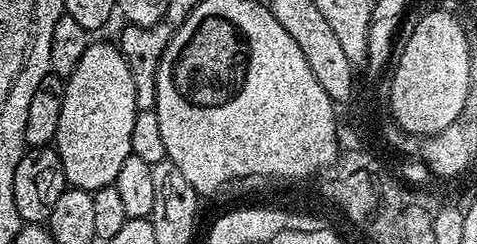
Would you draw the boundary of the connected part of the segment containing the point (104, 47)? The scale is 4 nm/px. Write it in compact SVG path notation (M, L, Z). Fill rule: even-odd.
M90 40L83 51L78 65L65 81L63 111L59 111L59 127L55 138L55 148L63 163L65 180L74 189L102 189L116 182L123 159L131 156L131 127L135 127L137 114L135 79L131 67L127 67L120 48L109 41Z

